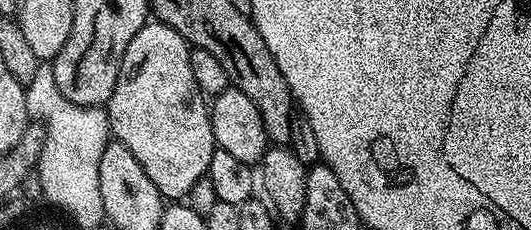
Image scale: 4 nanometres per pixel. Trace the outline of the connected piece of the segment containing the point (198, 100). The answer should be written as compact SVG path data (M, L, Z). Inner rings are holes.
M146 22L139 34L131 38L131 46L127 46L115 90L107 105L112 139L127 146L127 150L135 154L135 162L139 162L139 166L147 170L147 178L155 182L162 197L169 202L188 197L195 182L207 176L215 147L209 121L210 105L205 93L199 90L199 82L195 82L191 74L190 47L171 26L160 22Z

